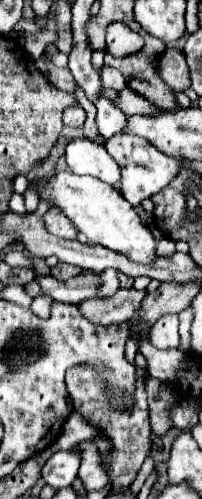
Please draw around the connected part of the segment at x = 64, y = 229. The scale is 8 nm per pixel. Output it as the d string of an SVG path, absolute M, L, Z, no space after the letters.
M49 208L43 214L43 220L45 220L45 228L59 238L77 238L79 234L79 230L71 224L71 220L65 214L61 214L59 208Z

